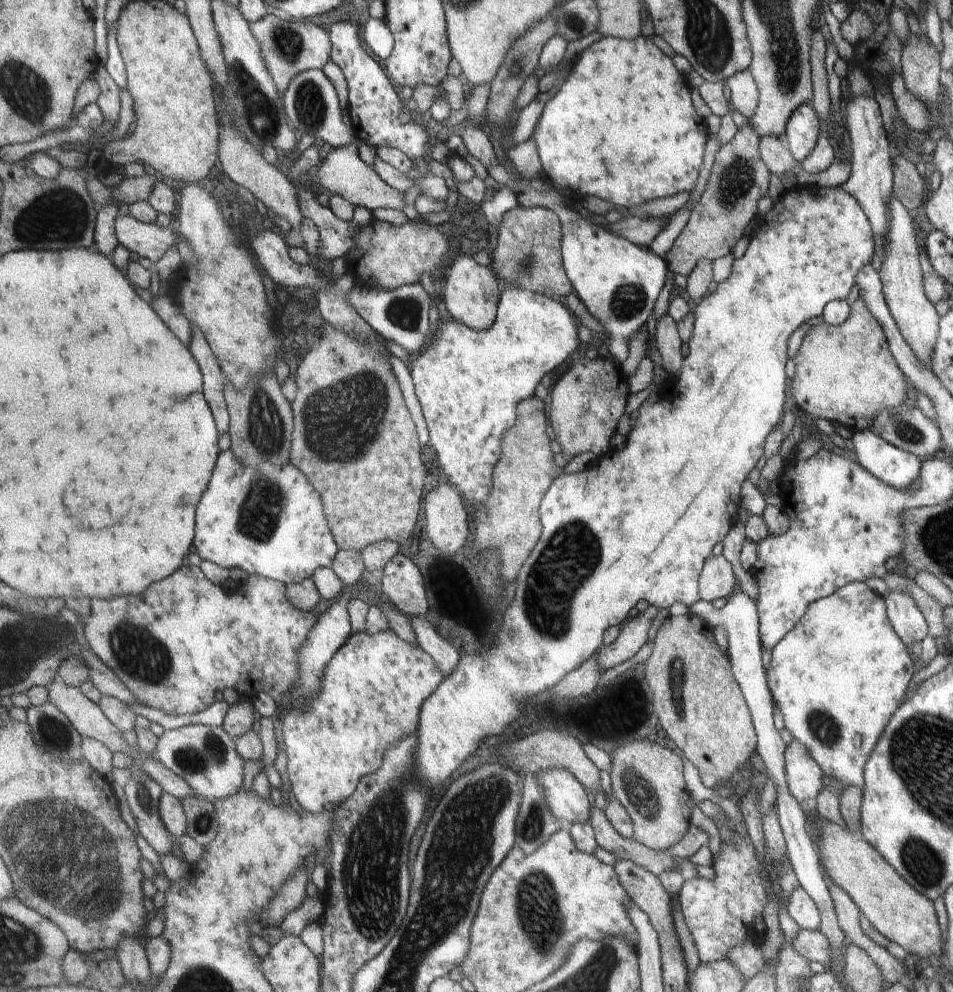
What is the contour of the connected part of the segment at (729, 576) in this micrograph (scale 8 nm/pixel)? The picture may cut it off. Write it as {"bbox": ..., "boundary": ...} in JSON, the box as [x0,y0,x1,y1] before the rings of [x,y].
{"bbox":[699,555,735,603],"boundary":[[[723,555],[710,556],[702,564],[701,578],[699,579],[699,598],[706,603],[717,598],[727,598],[733,594],[735,576],[731,566]]]}

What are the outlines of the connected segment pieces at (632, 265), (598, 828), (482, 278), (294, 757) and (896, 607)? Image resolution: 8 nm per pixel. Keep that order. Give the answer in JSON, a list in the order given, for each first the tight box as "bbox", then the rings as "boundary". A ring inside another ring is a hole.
[{"bbox":[518,188,669,367],"boundary":[[[530,188],[518,195],[518,201],[521,207],[547,207],[558,213],[562,220],[562,255],[567,274],[589,312],[605,327],[608,350],[622,367],[630,357],[632,336],[650,320],[665,286],[669,272],[667,261],[601,225],[591,224],[579,212],[571,210],[570,202],[555,188],[551,191]]]},{"bbox":[590,805,697,881],"boundary":[[[595,805],[590,823],[596,832],[599,846],[612,853],[615,858],[630,860],[651,872],[657,878],[668,870],[680,870],[685,881],[695,880],[697,868],[689,859],[675,858],[665,851],[656,851],[640,843],[637,839],[626,839],[614,826],[605,812]]]},{"bbox":[444,255,501,331],"boundary":[[[467,255],[456,257],[450,265],[444,285],[444,303],[452,318],[475,330],[482,331],[493,327],[501,303],[500,280],[495,278],[494,270],[479,264],[474,256]]]},{"bbox":[282,629,446,813],"boundary":[[[393,629],[377,633],[376,635],[365,633],[351,633],[347,642],[336,652],[336,655],[326,668],[325,679],[322,680],[323,694],[314,699],[305,699],[304,703],[295,703],[286,714],[282,724],[282,736],[286,753],[288,754],[287,772],[290,779],[292,792],[305,811],[318,813],[332,809],[335,805],[345,802],[358,790],[363,777],[377,772],[383,764],[386,752],[405,737],[410,737],[418,732],[420,714],[423,703],[438,690],[438,686],[445,680],[446,674],[434,662],[434,658],[420,647],[403,640]]]},{"bbox":[883,590,928,650],"boundary":[[[888,590],[883,600],[889,624],[907,650],[913,642],[921,642],[928,635],[923,615],[907,593]]]}]

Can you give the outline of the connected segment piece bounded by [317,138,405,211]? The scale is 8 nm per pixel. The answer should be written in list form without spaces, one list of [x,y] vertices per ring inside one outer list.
[[[359,138],[353,144],[332,149],[321,163],[317,171],[317,182],[333,195],[341,195],[350,200],[357,207],[365,207],[371,210],[377,208],[405,208],[405,193],[399,189],[389,186],[372,166],[369,166],[359,155],[357,148]]]

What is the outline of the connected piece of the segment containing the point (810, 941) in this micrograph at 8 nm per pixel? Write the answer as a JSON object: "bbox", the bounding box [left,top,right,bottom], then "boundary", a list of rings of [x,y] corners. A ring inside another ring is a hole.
{"bbox":[790,929,832,966],"boundary":[[[800,929],[795,939],[790,943],[795,952],[805,960],[819,962],[824,966],[829,964],[832,950],[830,942],[824,934]]]}

